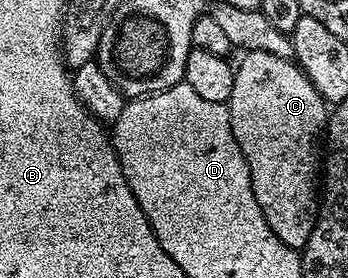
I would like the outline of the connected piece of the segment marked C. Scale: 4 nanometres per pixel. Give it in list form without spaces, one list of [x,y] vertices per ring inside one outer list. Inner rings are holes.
[[[266,51],[246,52],[240,58],[234,69],[235,83],[227,105],[232,133],[243,150],[255,200],[263,210],[268,225],[284,245],[300,251],[310,240],[311,230],[317,221],[321,149],[329,108],[293,60],[278,58]]]

